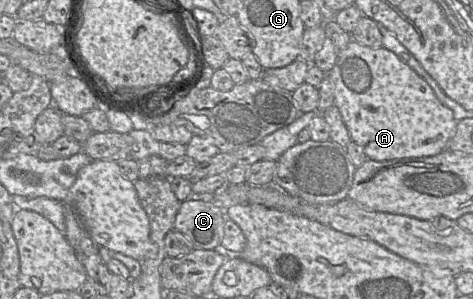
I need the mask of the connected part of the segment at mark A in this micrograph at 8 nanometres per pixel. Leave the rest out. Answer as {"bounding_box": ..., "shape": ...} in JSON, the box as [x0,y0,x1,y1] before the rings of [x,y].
{"bounding_box":[325,40,457,160],"shape":[[[351,40],[342,50],[333,68],[325,73],[330,78],[334,105],[339,109],[352,142],[364,149],[368,160],[435,156],[447,149],[456,133],[457,123],[453,112],[436,97],[431,87],[394,52],[381,47],[370,48]]]}

